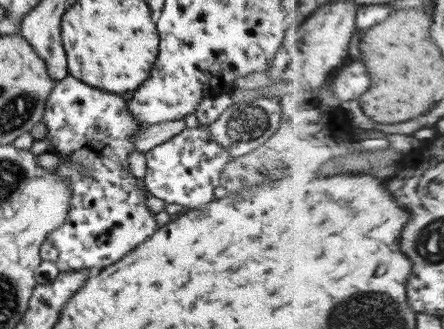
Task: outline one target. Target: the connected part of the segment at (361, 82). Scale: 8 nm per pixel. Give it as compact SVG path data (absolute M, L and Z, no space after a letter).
M357 61L333 77L332 91L342 101L359 99L371 87L371 79L363 61Z

